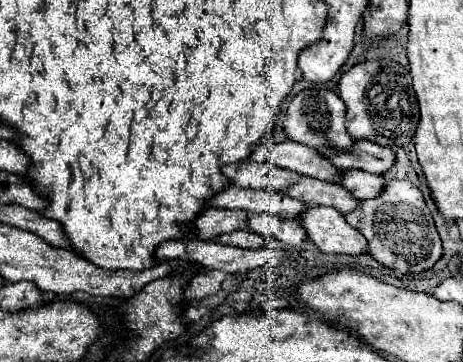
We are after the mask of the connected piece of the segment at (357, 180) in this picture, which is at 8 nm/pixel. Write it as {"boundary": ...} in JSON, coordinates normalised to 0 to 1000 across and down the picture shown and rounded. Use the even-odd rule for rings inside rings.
{"boundary":[[[754,467],[754,472],[737,472],[732,506],[749,528],[758,528],[771,555],[784,555],[784,550],[806,550],[823,533],[823,522],[832,511],[832,489],[771,472],[771,467]]]}

